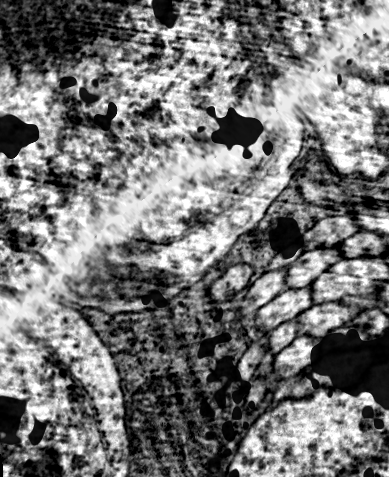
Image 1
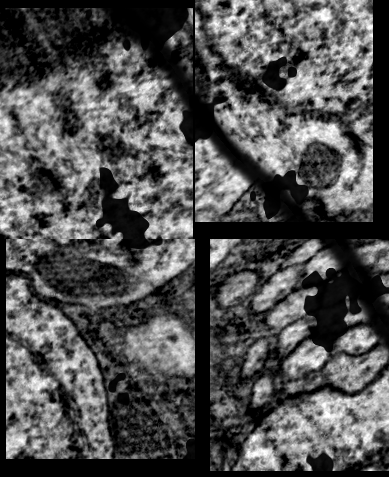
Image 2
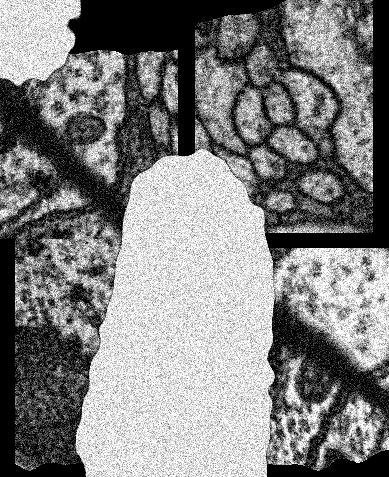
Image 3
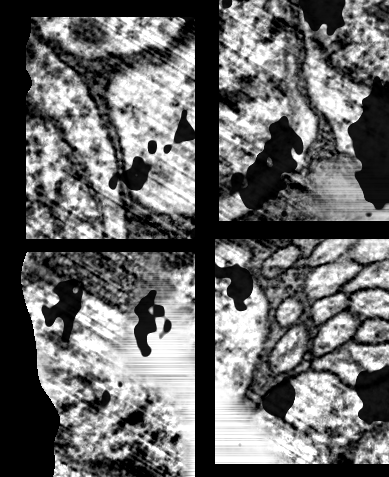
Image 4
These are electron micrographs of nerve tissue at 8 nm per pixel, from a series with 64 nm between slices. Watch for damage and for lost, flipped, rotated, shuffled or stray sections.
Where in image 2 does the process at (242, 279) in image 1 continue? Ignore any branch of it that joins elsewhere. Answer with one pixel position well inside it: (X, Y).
(233, 291)

